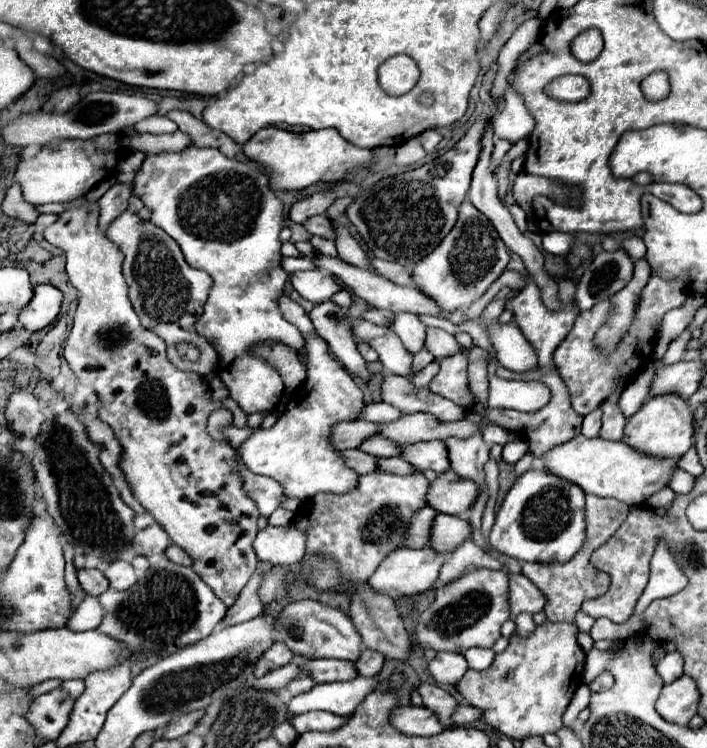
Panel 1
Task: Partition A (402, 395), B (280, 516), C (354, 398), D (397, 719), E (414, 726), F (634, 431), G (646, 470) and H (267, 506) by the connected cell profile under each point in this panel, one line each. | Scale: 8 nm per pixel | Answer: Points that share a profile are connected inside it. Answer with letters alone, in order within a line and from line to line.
A
B
C
D E
F
G
H

